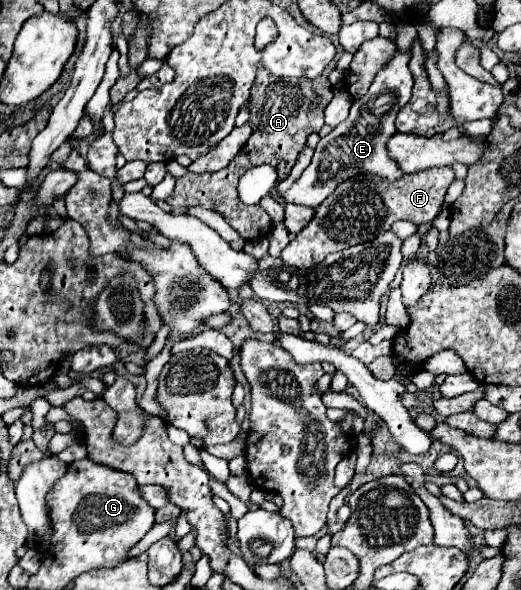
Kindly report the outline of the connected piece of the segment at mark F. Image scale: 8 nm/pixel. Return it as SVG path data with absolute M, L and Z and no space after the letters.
M450 166L404 174L396 182L386 182L376 174L356 174L354 178L340 182L336 190L314 210L314 218L282 250L280 258L288 266L304 270L320 264L330 252L340 252L354 244L374 240L380 232L388 232L398 220L424 224L440 212L452 180L454 170Z

